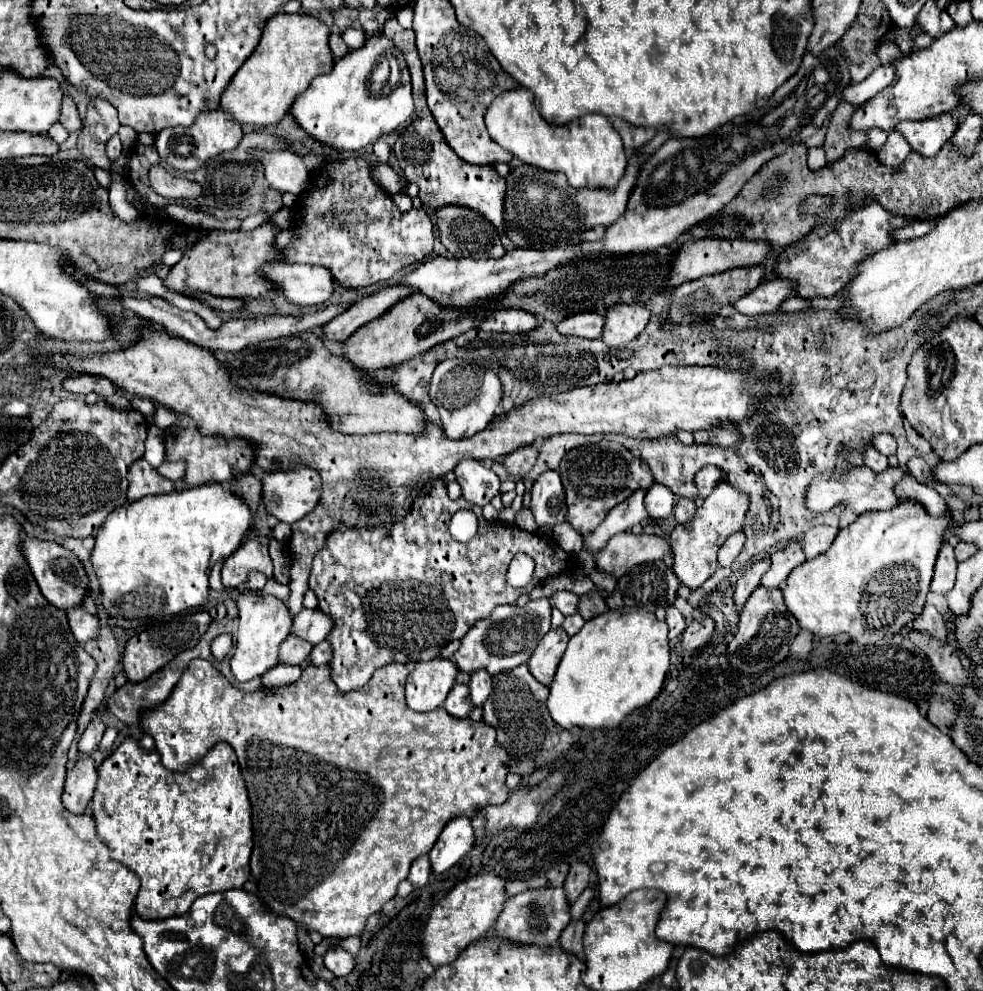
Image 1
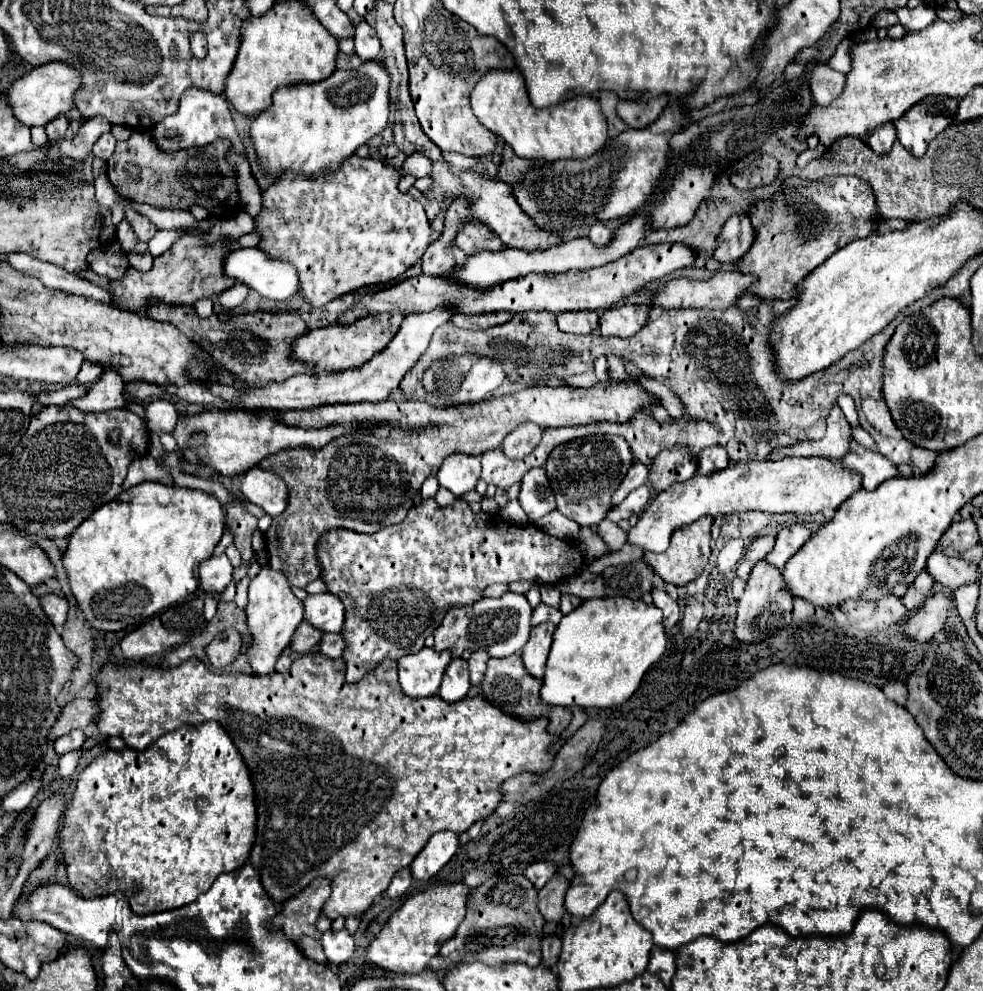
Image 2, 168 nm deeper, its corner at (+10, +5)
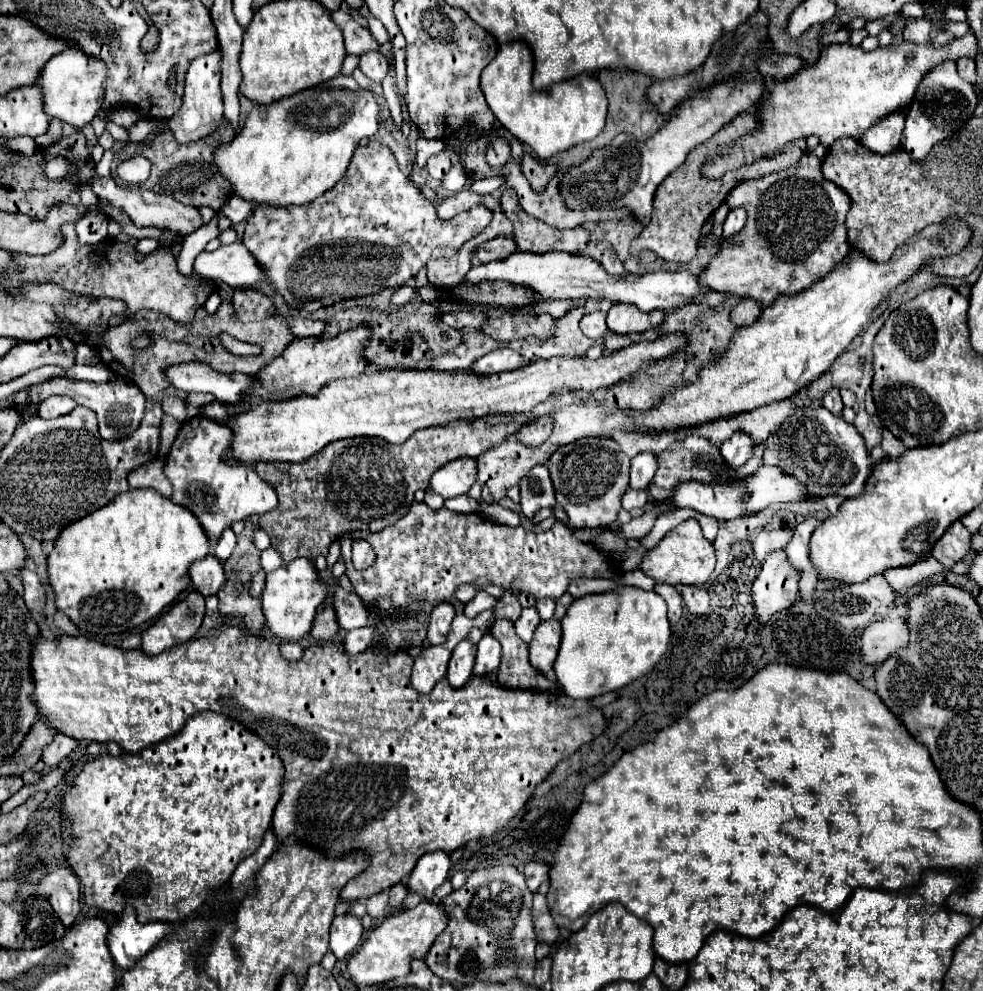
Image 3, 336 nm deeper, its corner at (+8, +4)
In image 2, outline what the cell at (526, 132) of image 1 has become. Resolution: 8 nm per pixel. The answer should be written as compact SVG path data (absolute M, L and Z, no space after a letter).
M518 68L492 70L492 74L484 74L484 78L474 86L470 98L472 110L482 126L502 136L502 140L522 158L546 162L562 158L584 160L598 152L608 138L606 118L600 110L600 102L594 96L576 96L550 108L534 108Z

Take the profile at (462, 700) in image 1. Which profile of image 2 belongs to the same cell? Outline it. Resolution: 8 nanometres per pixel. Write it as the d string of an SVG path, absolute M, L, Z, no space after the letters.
M454 658L448 664L448 670L444 674L444 682L438 690L440 698L446 702L458 702L464 698L470 690L470 680L468 680L468 662L464 658Z

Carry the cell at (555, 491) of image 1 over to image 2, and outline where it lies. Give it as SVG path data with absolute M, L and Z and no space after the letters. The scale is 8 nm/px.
M544 468L528 470L528 474L524 474L518 502L524 508L524 512L528 514L530 522L536 522L538 518L542 518L544 514L548 514L556 508L554 494L552 494Z

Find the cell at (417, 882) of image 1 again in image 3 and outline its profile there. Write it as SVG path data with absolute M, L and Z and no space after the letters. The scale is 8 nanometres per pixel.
M396 883L390 889L390 907L400 907L402 901L406 899L406 895L408 895L408 887L404 883Z

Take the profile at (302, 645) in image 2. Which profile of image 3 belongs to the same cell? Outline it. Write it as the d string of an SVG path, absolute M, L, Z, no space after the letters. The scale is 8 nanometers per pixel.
M324 601L318 607L318 611L316 611L316 617L314 617L314 625L310 629L310 635L316 641L328 641L336 633L338 633L338 621L336 621L334 609L332 609L330 601Z

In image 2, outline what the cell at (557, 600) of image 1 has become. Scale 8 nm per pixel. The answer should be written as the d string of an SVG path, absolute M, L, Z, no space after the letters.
M552 584L540 586L540 594L542 594L542 604L554 606L554 608L560 606L560 590L556 590L556 586L552 586Z

